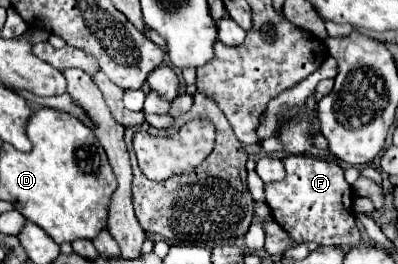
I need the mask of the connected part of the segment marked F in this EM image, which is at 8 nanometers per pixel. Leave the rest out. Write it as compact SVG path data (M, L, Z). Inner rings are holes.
M288 156L282 162L286 166L286 178L266 184L266 202L274 220L296 244L316 242L318 246L356 246L360 242L360 232L352 212L354 192L344 180L344 170L336 162L310 156Z

